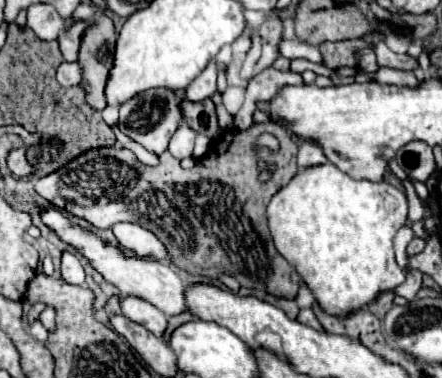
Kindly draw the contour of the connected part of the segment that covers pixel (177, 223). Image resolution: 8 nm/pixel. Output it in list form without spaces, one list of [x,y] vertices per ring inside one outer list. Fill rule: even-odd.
[[[275,122],[265,124],[253,124],[249,130],[227,130],[217,140],[215,146],[211,146],[211,152],[197,160],[197,164],[191,170],[183,170],[179,162],[169,154],[163,152],[159,156],[157,166],[145,166],[141,164],[131,150],[125,148],[97,148],[89,150],[75,160],[71,160],[67,166],[59,168],[57,172],[43,176],[35,180],[35,192],[43,196],[47,202],[51,202],[55,208],[63,208],[71,212],[77,218],[87,220],[95,228],[111,228],[117,222],[137,222],[139,226],[151,230],[169,252],[171,262],[195,276],[203,278],[219,278],[219,274],[233,274],[235,280],[245,288],[265,290],[277,298],[295,298],[299,286],[291,284],[291,266],[287,260],[277,252],[273,246],[265,208],[271,200],[271,196],[287,184],[295,172],[297,172],[297,150],[299,142],[293,142],[287,130]],[[261,132],[271,132],[277,140],[281,150],[271,156],[271,160],[277,164],[277,172],[273,174],[269,184],[261,184],[257,180],[257,154],[253,152],[253,140]]]

